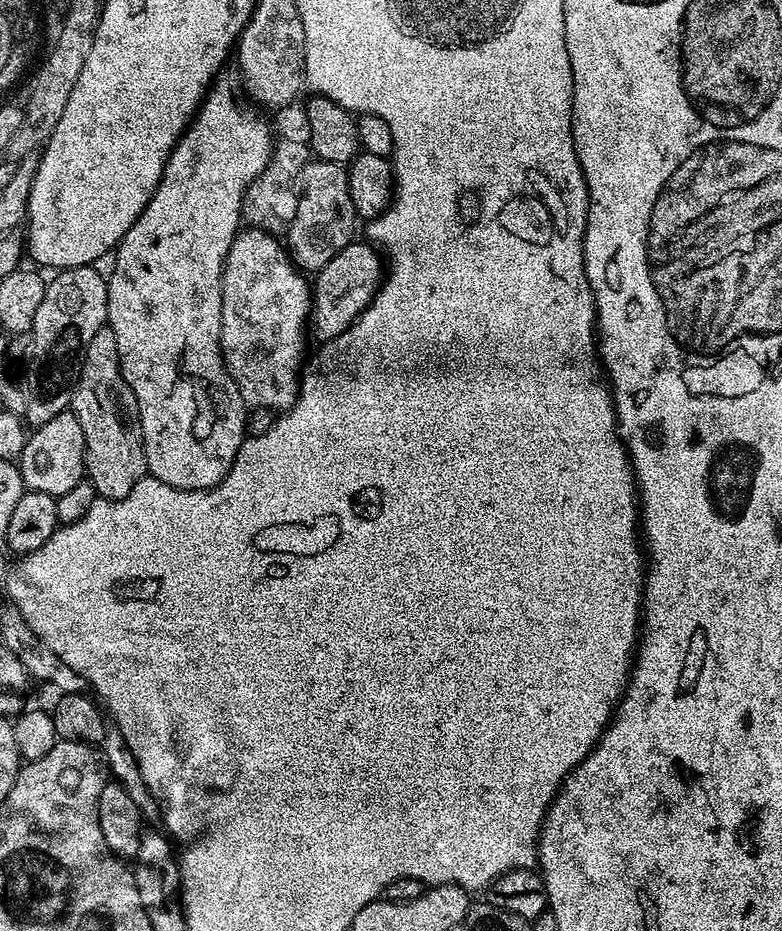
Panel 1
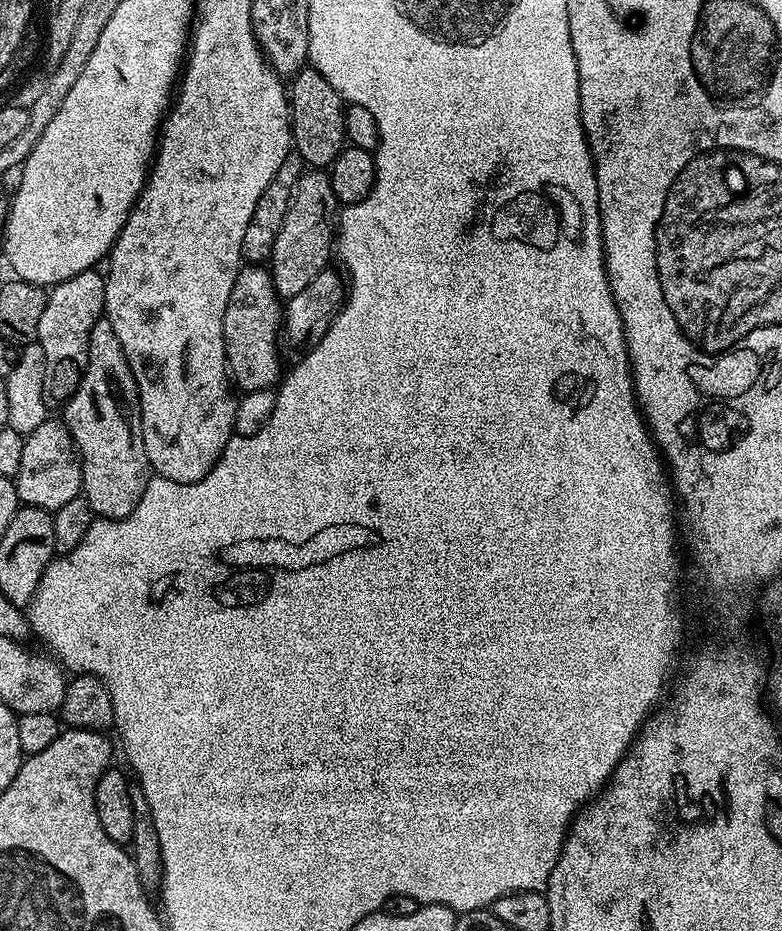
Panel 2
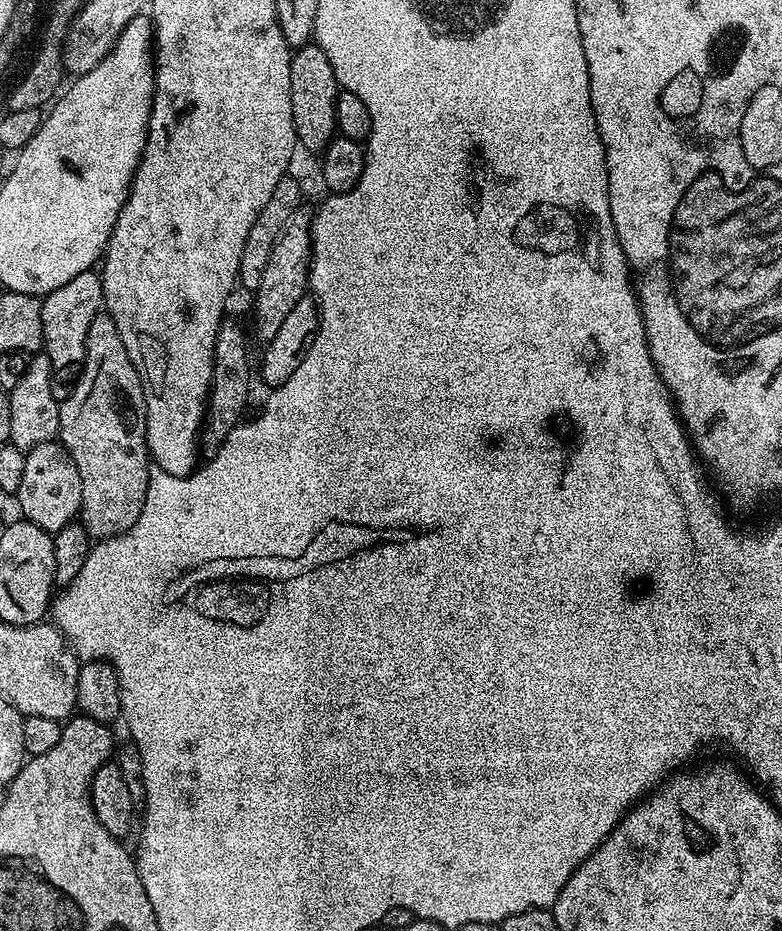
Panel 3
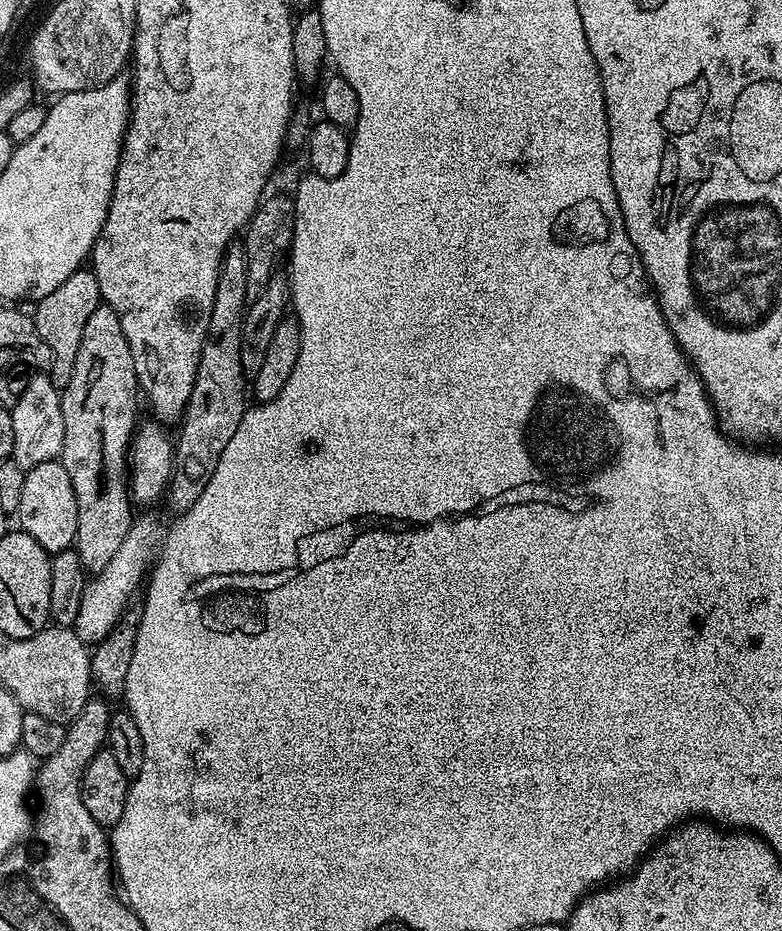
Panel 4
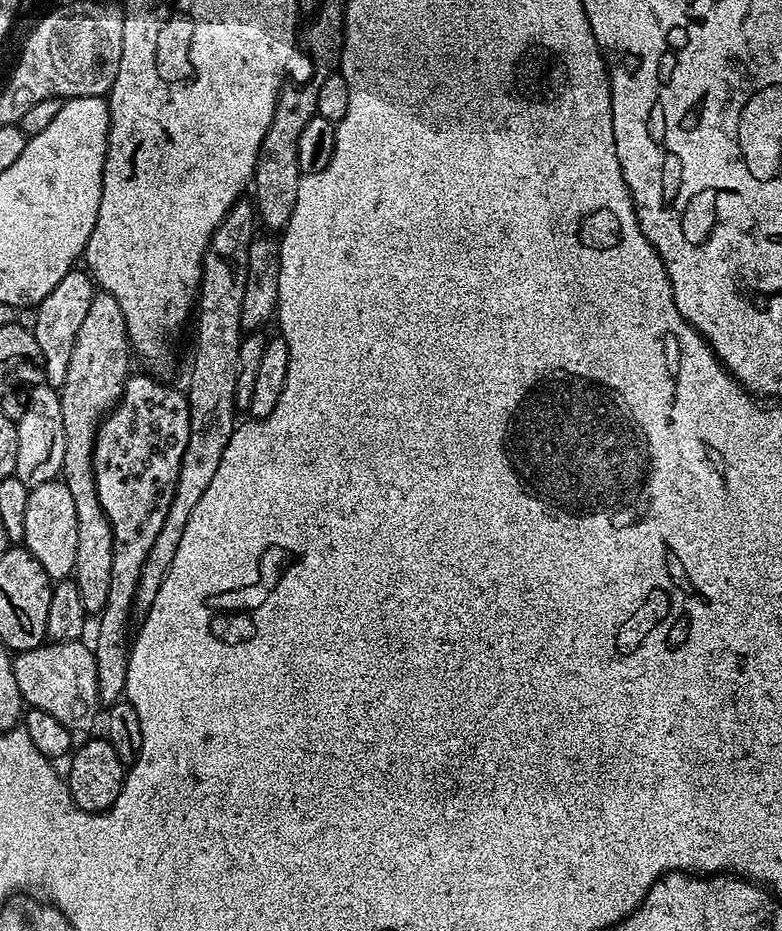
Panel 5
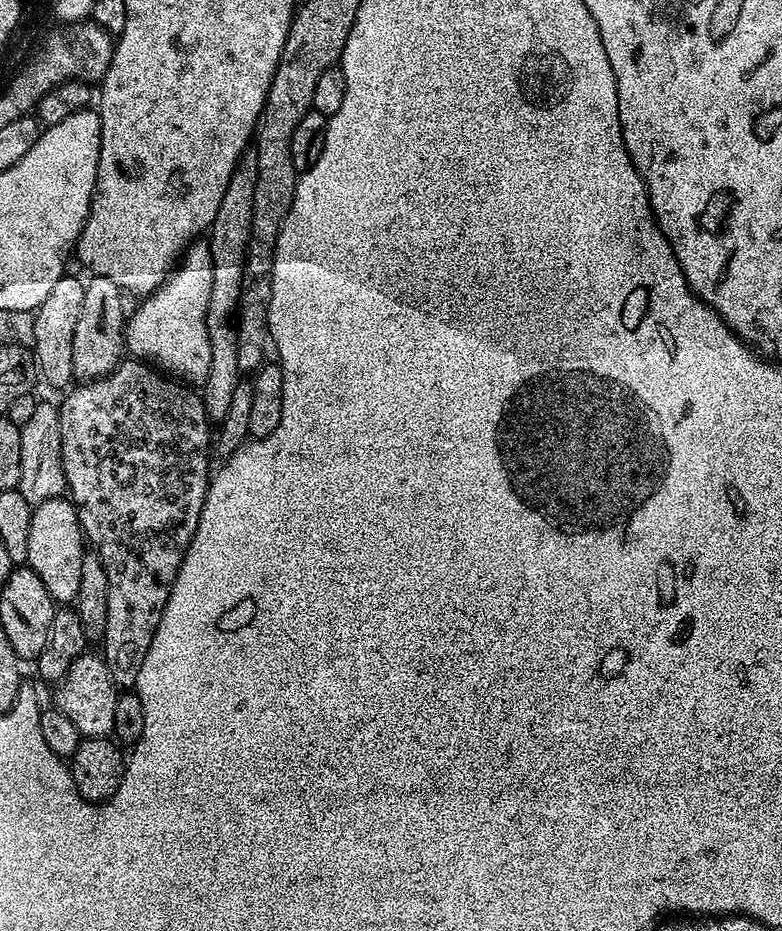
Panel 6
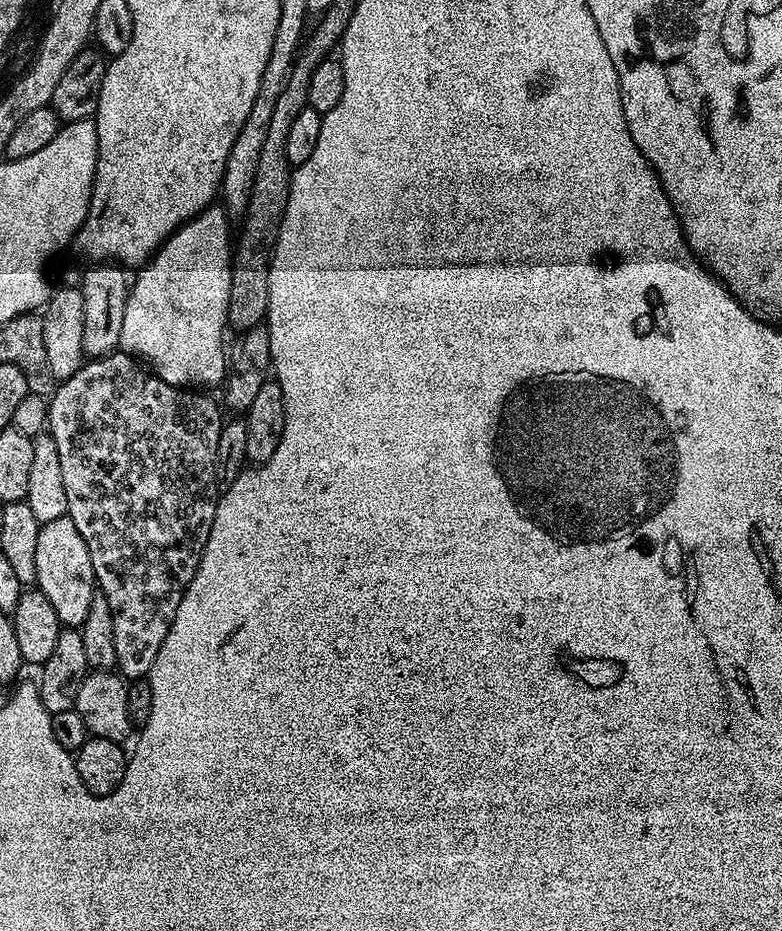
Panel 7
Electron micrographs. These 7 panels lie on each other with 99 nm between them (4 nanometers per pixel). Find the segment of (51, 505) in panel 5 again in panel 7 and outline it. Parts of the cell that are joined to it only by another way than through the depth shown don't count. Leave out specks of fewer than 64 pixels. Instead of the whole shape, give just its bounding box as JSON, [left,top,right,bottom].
[34,516,98,629]

